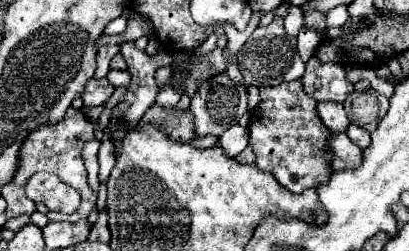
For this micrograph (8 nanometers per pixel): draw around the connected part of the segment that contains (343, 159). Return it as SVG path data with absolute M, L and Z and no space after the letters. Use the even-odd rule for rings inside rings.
M342 133L338 137L332 135L330 137L330 149L334 151L332 169L336 169L336 171L356 169L358 165L362 165L362 149L358 145L354 145L346 133Z

